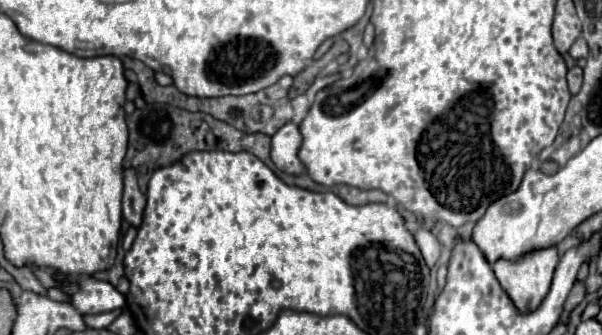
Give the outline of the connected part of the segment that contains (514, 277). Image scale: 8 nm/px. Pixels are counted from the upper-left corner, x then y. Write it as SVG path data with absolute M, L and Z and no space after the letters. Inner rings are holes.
M550 246L550 248L526 252L516 260L500 258L492 264L492 268L494 268L498 282L508 292L508 296L514 300L518 310L520 312L532 312L534 308L538 308L538 304L542 304L546 292L550 290L550 280L552 280L556 264L558 264L558 252L556 252L556 246Z

